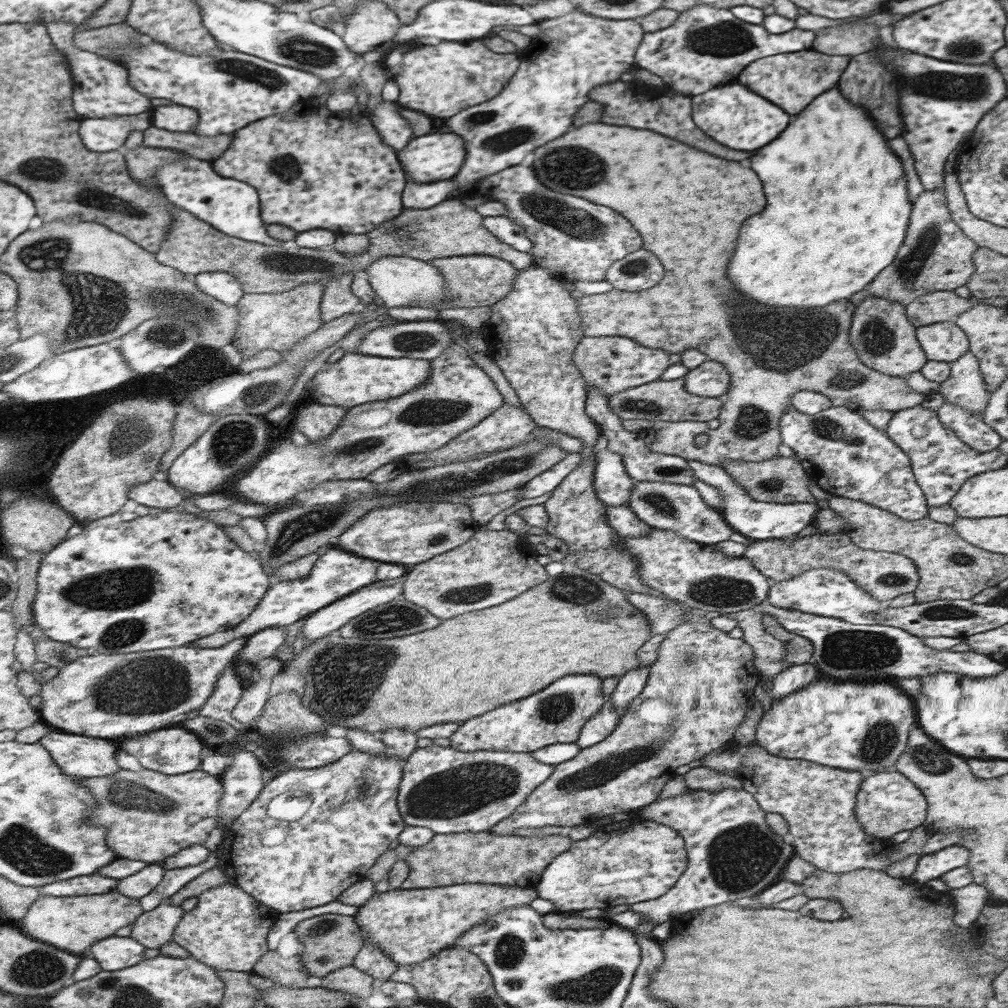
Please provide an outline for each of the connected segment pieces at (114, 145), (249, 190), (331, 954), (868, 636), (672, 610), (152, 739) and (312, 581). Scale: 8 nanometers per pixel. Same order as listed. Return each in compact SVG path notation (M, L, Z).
M152 110L138 115L127 115L127 119L83 118L80 135L85 146L93 152L121 151L125 146L125 138L129 138L133 130L143 133L153 123Z
M188 157L168 162L156 172L156 182L162 184L169 202L183 207L183 210L191 212L228 236L268 246L298 247L296 240L285 243L271 238L268 225L262 220L258 190L246 182L220 175L214 169L213 161Z
M323 914L302 920L294 929L304 945L304 964L312 976L323 978L334 970L351 966L353 956L361 949L359 927L353 924L353 917L341 914Z
M766 600L752 608L758 613L774 616L787 632L807 638L812 646L814 666L837 678L867 678L871 682L883 681L887 676L895 678L920 678L936 672L955 672L969 678L995 676L1005 666L973 651L952 652L927 647L920 637L901 630L899 627L881 624L851 624L843 619L820 617L799 610L775 608Z
M627 593L626 600L645 615L650 624L650 637L667 633L686 618L684 605L671 599L641 593Z
M182 725L137 735L135 738L124 739L118 743L120 748L135 757L143 768L163 774L190 773L201 768L203 763L203 738Z
M330 546L328 551L319 557L309 576L287 582L274 582L266 592L266 596L258 604L258 608L241 625L233 628L236 638L250 637L263 630L265 626L275 626L275 624L287 626L287 624L293 624L293 622L305 618L305 616L309 617L340 598L345 598L357 588L375 582L373 574L375 574L377 566L379 566L379 562L375 562L375 560L359 558L359 556L353 556L345 550L339 550L337 546Z

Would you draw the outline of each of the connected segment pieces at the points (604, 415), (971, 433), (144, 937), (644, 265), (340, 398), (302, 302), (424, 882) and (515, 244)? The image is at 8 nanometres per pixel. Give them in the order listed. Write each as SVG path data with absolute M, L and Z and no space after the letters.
M591 387L586 400L586 413L590 415L591 420L595 421L595 424L599 425L603 436L607 438L606 449L621 455L621 463L623 463L625 473L633 482L667 482L693 487L695 478L693 471L688 467L687 460L675 455L654 453L645 446L639 434L625 431L621 427L620 418L615 416L606 405L606 396L600 391L600 388Z
M943 401L937 409L936 415L943 426L950 428L961 442L964 442L969 448L977 452L989 452L1001 442L1000 436L988 424L985 424L981 418L971 415L969 411L961 407Z
M169 902L161 903L157 908L145 911L132 925L131 936L142 942L147 948L161 948L174 940L174 932L186 911L182 906L173 906Z
M637 250L613 262L603 281L609 283L613 289L639 292L655 286L661 278L663 268L659 260L647 250Z
M346 353L338 361L329 363L312 379L319 396L329 396L340 407L354 407L363 403L387 400L409 393L426 381L430 361L420 358L381 358Z
M307 282L280 293L247 294L239 302L239 330L236 330L233 345L242 357L261 354L265 350L279 353L291 352L299 342L319 330L325 322L322 319L322 298L325 286L319 282Z
M488 831L434 834L427 844L413 848L402 858L408 866L408 875L399 888L428 889L459 883L533 887L542 878L543 869L569 848L569 837L556 833L533 837L501 836Z
M491 216L489 218L483 218L482 222L483 228L487 232L495 235L498 238L511 246L513 250L528 252L531 249L531 242L525 232L523 232L523 226L509 220L509 218L503 218L503 216Z

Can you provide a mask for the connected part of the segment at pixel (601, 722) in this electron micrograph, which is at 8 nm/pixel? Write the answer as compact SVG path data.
M607 698L607 702L603 704L603 708L587 720L586 725L581 729L578 740L575 742L579 746L579 750L592 746L601 742L608 734L616 728L619 716L615 712L615 708L611 705L611 700Z

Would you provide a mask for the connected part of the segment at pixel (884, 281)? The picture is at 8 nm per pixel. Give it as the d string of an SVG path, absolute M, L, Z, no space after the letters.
M944 180L938 189L923 190L913 199L905 237L893 263L875 276L867 290L871 295L909 304L914 298L934 291L953 291L965 285L974 273L973 254L977 244L954 223L946 203Z

